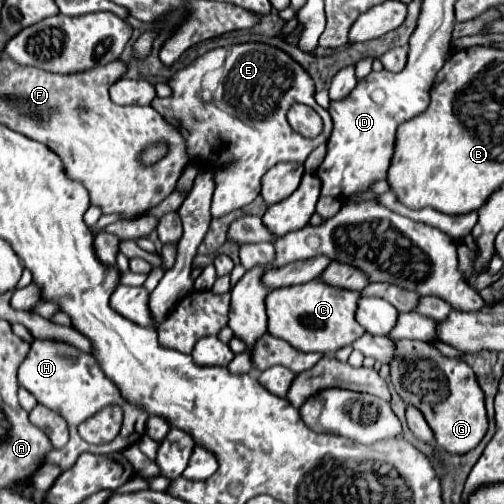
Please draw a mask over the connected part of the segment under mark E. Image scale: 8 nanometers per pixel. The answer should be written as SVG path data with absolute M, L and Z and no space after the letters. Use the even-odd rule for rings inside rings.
M236 43L236 45L210 49L204 55L196 57L184 69L176 71L168 81L168 85L172 87L172 95L164 99L154 97L150 105L160 115L164 115L164 119L170 125L178 127L180 135L184 137L186 153L190 161L196 159L196 163L200 163L202 167L214 167L216 189L212 195L212 217L222 217L234 209L252 203L260 193L260 179L270 167L282 161L304 163L310 151L314 151L314 147L328 143L330 139L332 119L328 109L320 107L314 99L316 95L314 79L286 51L272 47L268 43ZM292 103L308 103L322 117L324 129L316 139L302 137L288 125L286 113Z

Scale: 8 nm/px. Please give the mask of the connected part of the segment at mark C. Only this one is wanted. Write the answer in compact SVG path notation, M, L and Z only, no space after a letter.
M312 279L302 285L272 289L266 295L268 331L270 335L278 335L278 339L286 339L286 343L298 347L298 351L318 351L330 357L338 349L352 345L366 333L354 319L358 299L358 291L330 287L320 279Z

